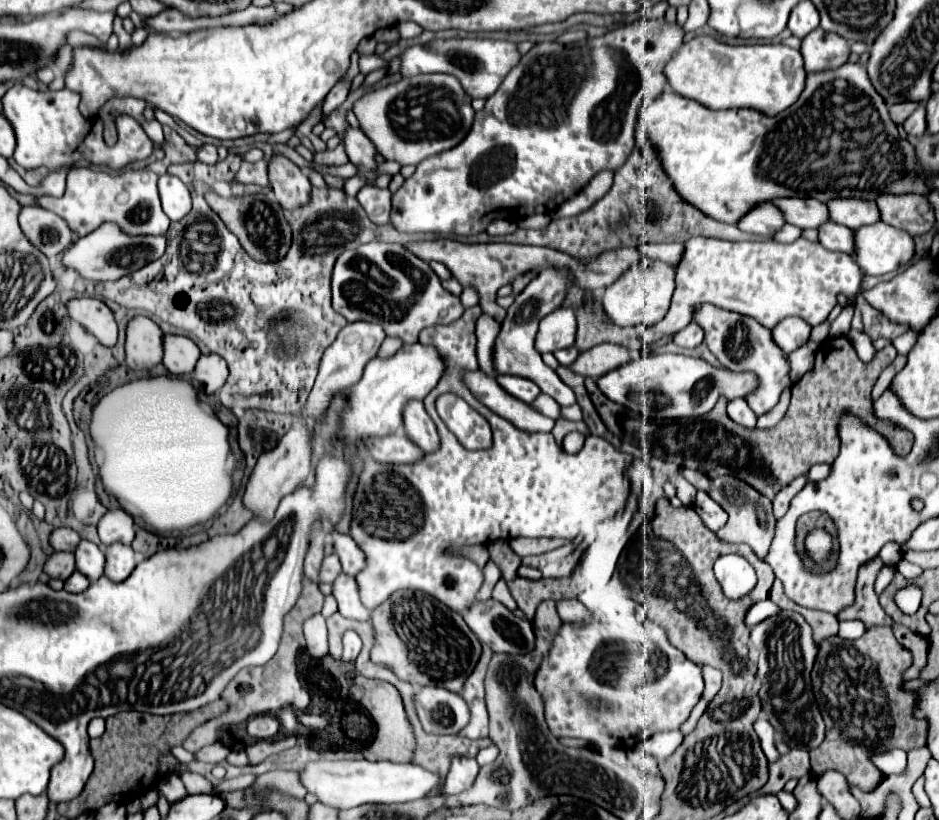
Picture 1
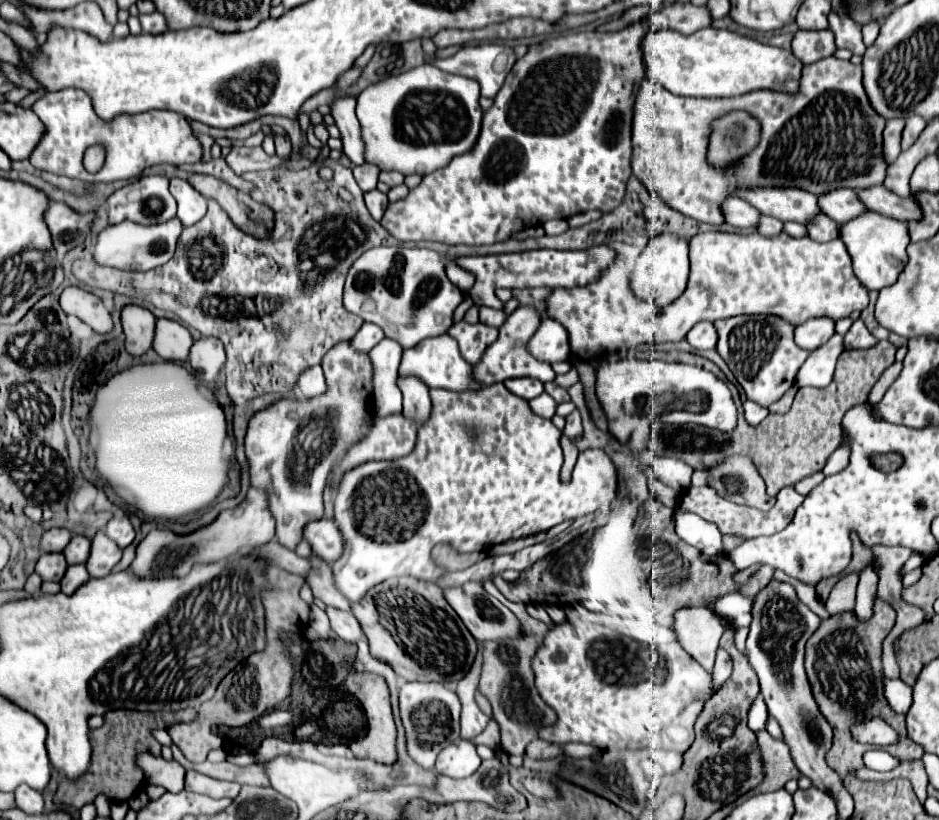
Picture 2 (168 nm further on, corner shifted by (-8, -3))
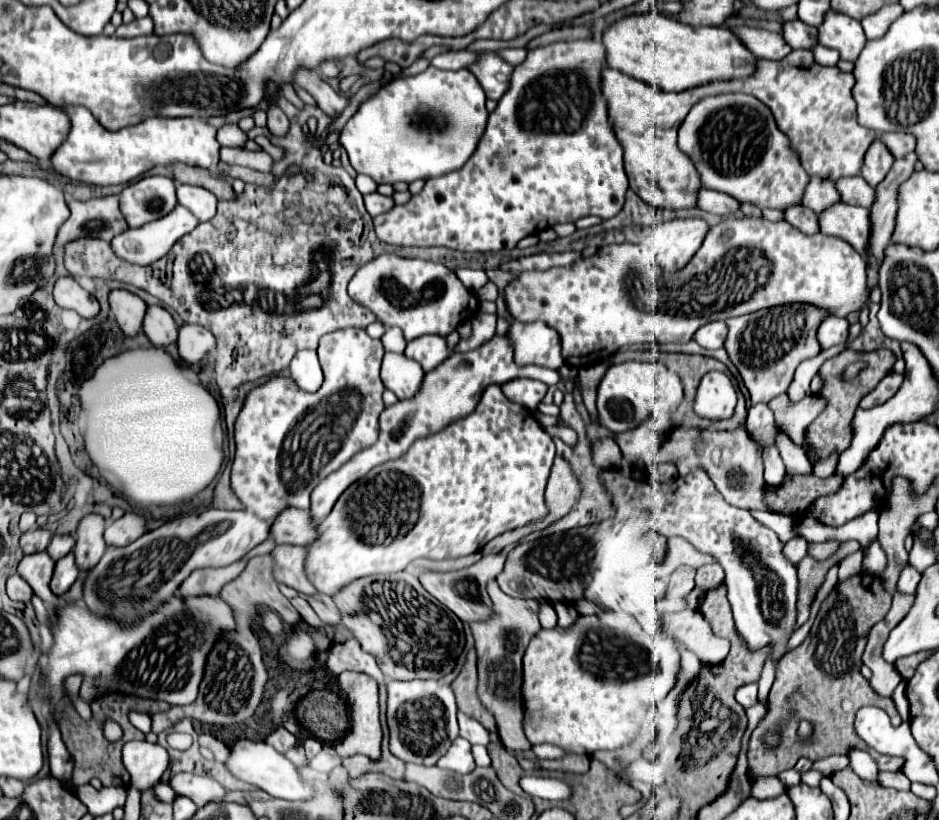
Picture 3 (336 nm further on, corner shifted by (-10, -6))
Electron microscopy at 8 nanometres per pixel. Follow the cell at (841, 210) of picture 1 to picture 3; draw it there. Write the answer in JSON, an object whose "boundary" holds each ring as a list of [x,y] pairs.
{"boundary":[[[812,177],[806,187],[802,205],[810,207],[816,213],[822,213],[824,209],[828,209],[830,205],[836,205],[836,203],[840,203],[840,197],[838,197],[838,189],[836,189],[834,181],[826,181],[826,179],[820,181],[820,177]]]}

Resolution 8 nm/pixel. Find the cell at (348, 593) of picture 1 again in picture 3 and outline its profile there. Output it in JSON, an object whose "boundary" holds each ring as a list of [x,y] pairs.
{"boundary":[[[276,545],[276,549],[272,551],[272,557],[276,561],[276,565],[274,565],[276,581],[280,581],[304,595],[316,593],[314,585],[310,585],[310,579],[306,577],[306,547]]]}

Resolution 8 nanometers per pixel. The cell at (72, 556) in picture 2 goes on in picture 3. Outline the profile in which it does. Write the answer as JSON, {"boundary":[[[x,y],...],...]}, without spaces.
{"boundary":[[[54,535],[54,539],[50,541],[50,547],[46,551],[54,561],[58,561],[58,559],[66,557],[68,553],[72,553],[72,549],[74,549],[74,537],[70,537],[70,535]]]}

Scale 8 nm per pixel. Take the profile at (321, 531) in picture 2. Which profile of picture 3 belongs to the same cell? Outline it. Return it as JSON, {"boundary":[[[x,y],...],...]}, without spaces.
{"boundary":[[[286,509],[272,523],[272,537],[276,543],[310,547],[318,539],[318,523],[314,523],[310,511]]]}

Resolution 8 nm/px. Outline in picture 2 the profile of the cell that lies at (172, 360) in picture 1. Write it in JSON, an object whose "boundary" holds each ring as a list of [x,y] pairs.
{"boundary":[[[158,318],[156,320],[156,334],[154,334],[154,344],[152,348],[162,356],[164,360],[188,360],[188,350],[192,346],[192,336],[186,326],[168,320],[168,318]]]}

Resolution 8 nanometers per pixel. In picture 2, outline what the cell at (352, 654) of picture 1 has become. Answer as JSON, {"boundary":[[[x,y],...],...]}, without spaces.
{"boundary":[[[326,608],[326,614],[330,618],[332,630],[344,642],[358,642],[364,636],[362,630],[360,630],[360,624],[356,622],[356,618],[352,618],[350,612],[344,612],[344,610],[338,610],[338,608]]]}

